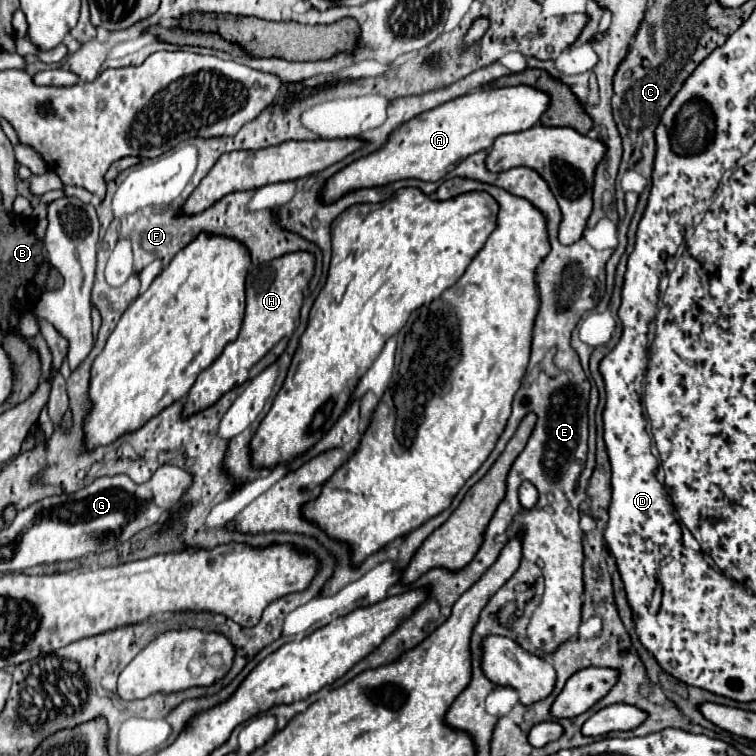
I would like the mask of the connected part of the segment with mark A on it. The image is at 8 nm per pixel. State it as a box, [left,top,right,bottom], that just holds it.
[323,86,547,202]

